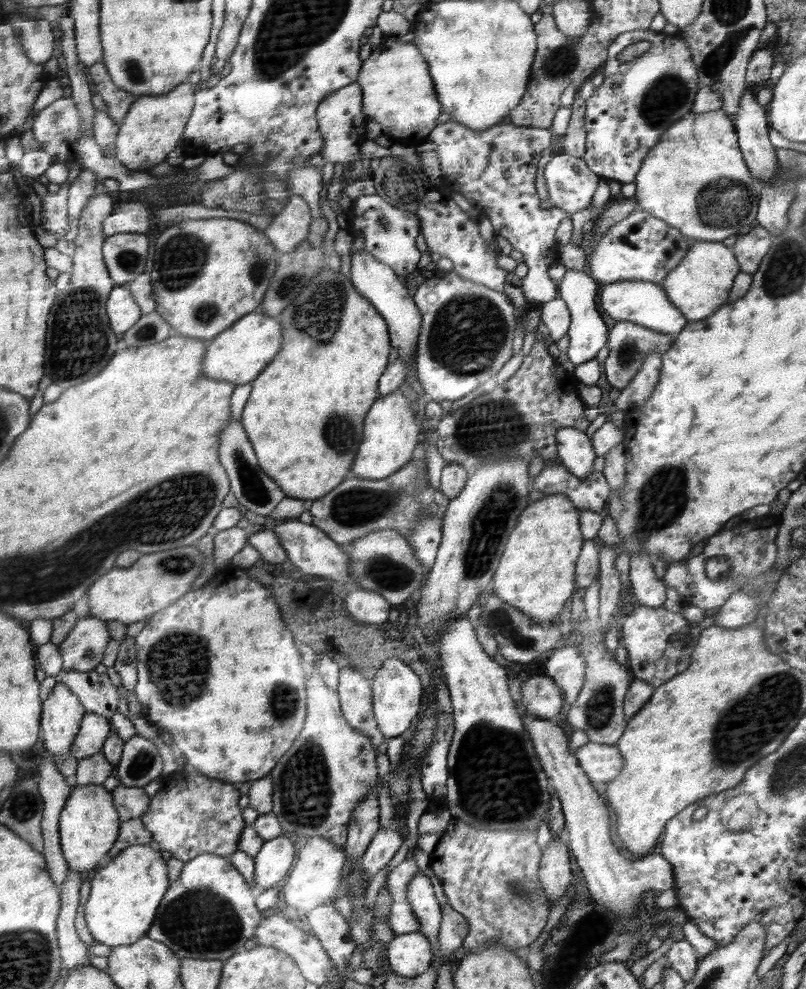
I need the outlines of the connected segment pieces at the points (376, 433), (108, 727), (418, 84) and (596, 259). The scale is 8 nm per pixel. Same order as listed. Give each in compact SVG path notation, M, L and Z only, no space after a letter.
M402 387L388 396L382 396L380 404L368 411L363 426L363 442L359 446L355 462L352 463L349 478L376 481L388 479L406 466L412 458L416 444L422 439L421 424L415 415L412 400L405 395Z
M88 712L71 754L78 761L99 754L104 750L106 741L112 735L113 730L113 722L110 718Z
M395 36L374 46L368 60L364 61L357 83L363 92L364 119L379 122L387 138L423 141L435 131L443 110L431 78L431 66L414 43L403 43Z
M636 208L604 233L591 253L589 271L602 286L623 281L645 281L662 284L671 270L678 267L688 254L692 240L677 228L644 209Z

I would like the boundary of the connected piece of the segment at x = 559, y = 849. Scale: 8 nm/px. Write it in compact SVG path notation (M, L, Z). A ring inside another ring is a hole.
M552 837L543 850L539 863L539 880L548 895L548 901L557 901L569 888L572 880L570 849L561 837Z

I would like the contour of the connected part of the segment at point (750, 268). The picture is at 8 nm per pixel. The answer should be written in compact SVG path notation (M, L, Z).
M758 225L752 228L752 232L739 236L732 247L738 258L739 267L744 273L754 274L759 270L764 256L771 250L771 240L774 238L772 232Z

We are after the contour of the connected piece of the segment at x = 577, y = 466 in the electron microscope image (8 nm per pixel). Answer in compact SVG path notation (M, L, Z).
M562 427L556 432L560 462L577 478L585 478L594 471L596 452L591 438L583 430Z

